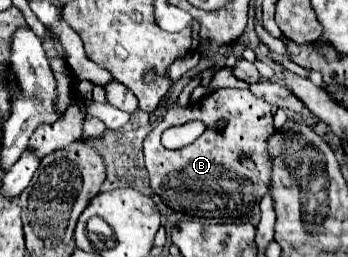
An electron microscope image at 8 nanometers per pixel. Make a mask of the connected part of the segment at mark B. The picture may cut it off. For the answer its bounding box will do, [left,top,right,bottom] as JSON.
[144,89,274,221]

